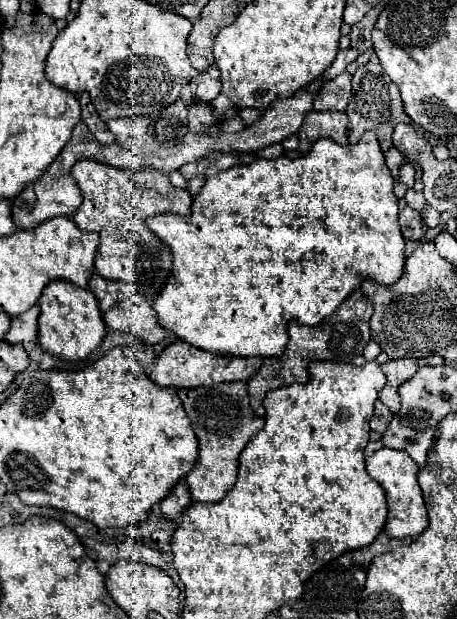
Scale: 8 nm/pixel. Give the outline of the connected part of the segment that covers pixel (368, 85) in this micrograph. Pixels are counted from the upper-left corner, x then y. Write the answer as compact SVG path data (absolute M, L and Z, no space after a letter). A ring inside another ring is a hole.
M372 55L370 61L362 67L358 67L358 71L352 75L352 95L350 95L350 103L346 107L346 115L350 119L350 127L348 127L348 141L356 143L364 131L374 131L380 139L380 147L382 151L388 151L392 147L392 131L398 123L406 123L410 121L406 111L404 111L404 103L400 99L398 87L390 81L390 77L382 71L378 59Z

